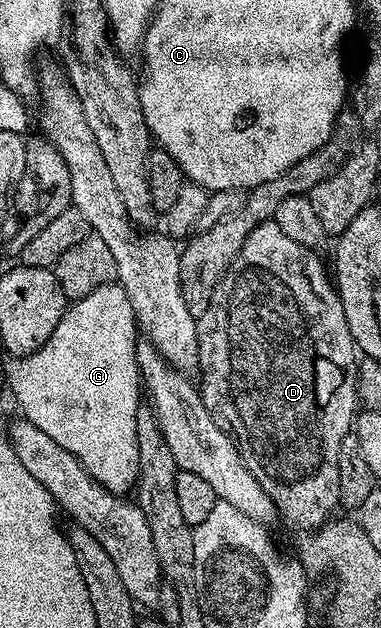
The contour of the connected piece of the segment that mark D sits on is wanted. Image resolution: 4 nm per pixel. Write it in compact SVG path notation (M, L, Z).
M274 219L267 220L264 224L259 224L249 234L249 238L245 242L245 246L237 254L235 261L229 266L229 270L219 280L214 290L211 291L211 299L207 302L207 309L205 314L197 317L197 346L199 347L199 367L197 369L198 375L203 375L203 384L198 385L200 394L203 395L203 405L205 410L209 410L209 414L213 418L213 422L217 422L217 426L221 426L221 430L227 433L235 442L236 448L239 450L239 457L243 460L243 465L249 470L249 474L253 474L253 478L257 478L257 482L261 482L261 486L265 490L265 494L269 494L271 503L274 504L276 513L281 517L285 523L293 528L307 528L303 530L314 530L319 528L322 524L326 524L331 512L334 508L340 507L339 503L339 455L341 454L341 442L346 436L352 435L355 417L357 415L357 397L355 395L355 365L357 363L357 349L355 347L355 339L349 330L349 322L345 322L345 310L343 303L339 297L339 293L333 283L332 277L323 269L323 264L319 261L318 251L306 248L301 242L293 242L293 238L289 238L289 234L285 234L285 230L281 230L281 226L275 224Z

